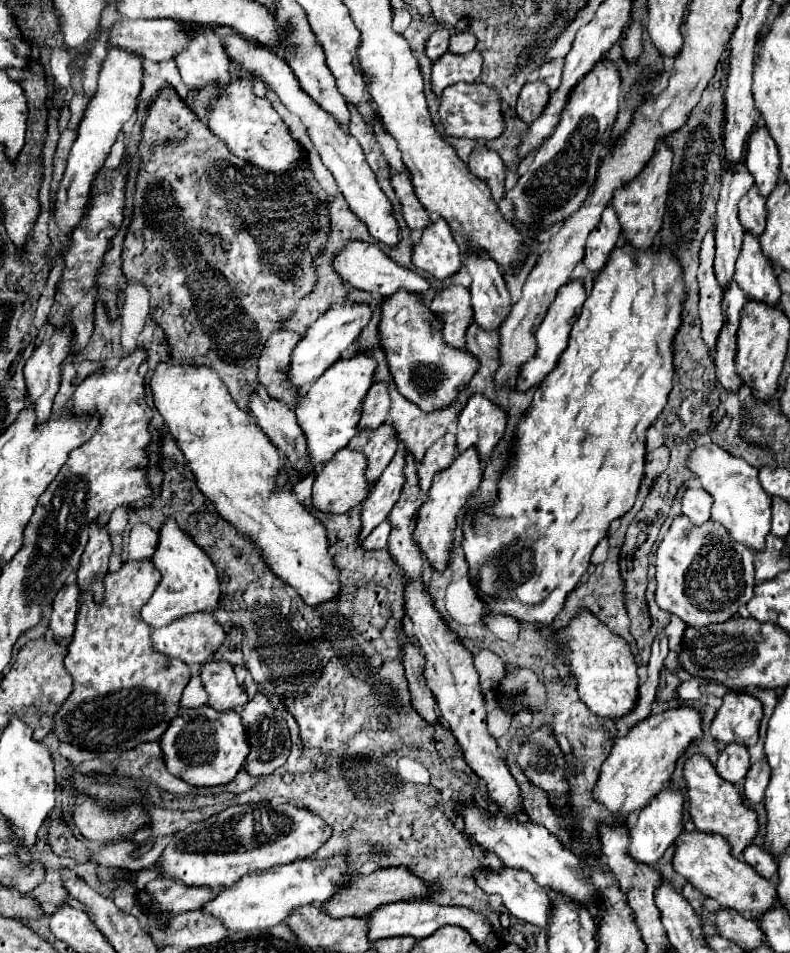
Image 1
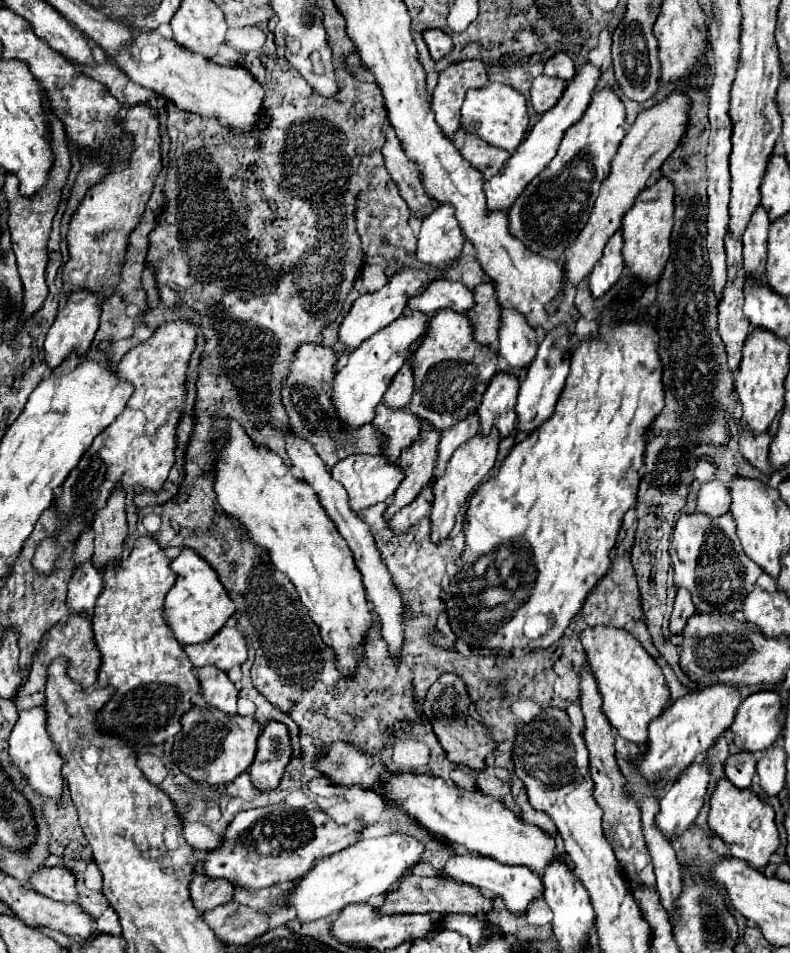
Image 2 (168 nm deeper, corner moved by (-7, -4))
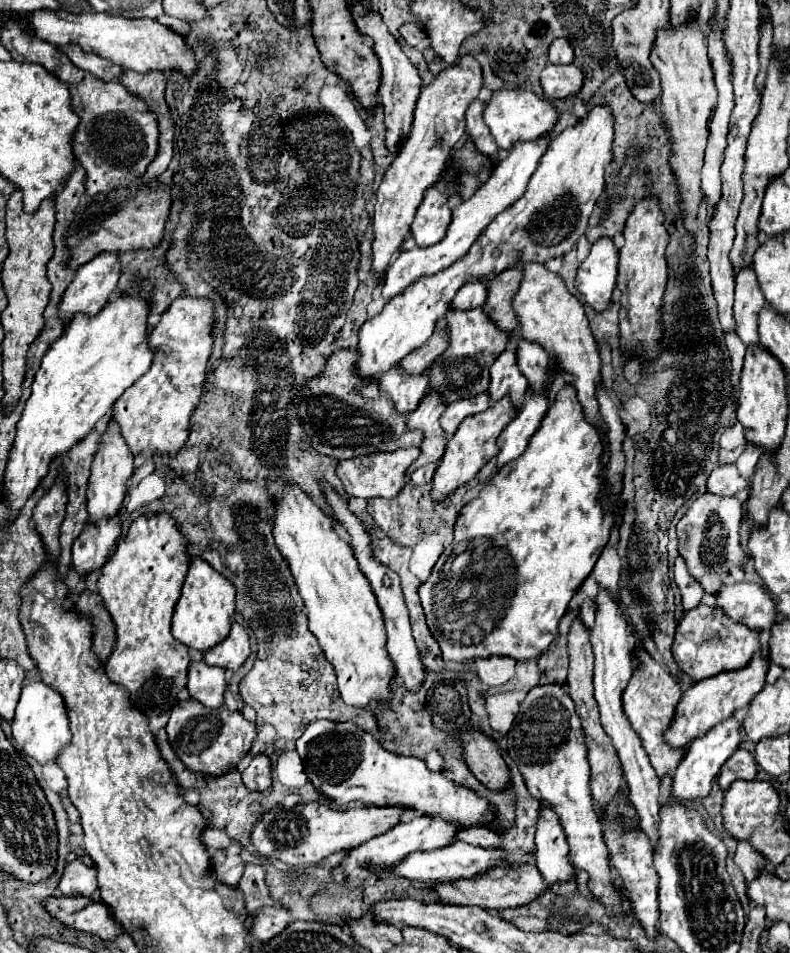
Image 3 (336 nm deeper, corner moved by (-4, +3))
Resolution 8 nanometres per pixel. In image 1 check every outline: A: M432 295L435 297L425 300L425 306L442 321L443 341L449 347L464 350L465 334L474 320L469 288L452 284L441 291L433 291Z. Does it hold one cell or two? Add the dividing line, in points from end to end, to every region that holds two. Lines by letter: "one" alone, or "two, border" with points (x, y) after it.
A: one

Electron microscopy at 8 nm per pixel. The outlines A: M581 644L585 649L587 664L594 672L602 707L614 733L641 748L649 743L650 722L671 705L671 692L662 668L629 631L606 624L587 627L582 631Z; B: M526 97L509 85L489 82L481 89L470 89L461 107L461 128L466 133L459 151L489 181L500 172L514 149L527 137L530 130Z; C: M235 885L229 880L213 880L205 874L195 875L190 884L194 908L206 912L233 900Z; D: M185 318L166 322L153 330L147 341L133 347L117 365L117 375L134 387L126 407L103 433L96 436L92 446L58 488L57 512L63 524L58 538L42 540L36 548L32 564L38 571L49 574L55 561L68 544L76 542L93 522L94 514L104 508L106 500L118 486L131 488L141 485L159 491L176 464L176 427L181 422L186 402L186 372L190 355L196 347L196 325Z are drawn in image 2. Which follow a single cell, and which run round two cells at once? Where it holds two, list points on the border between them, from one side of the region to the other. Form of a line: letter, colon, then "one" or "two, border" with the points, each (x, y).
A: one
B: two, border (466, 134), (473, 132), (490, 144), (511, 153)
C: one
D: one

